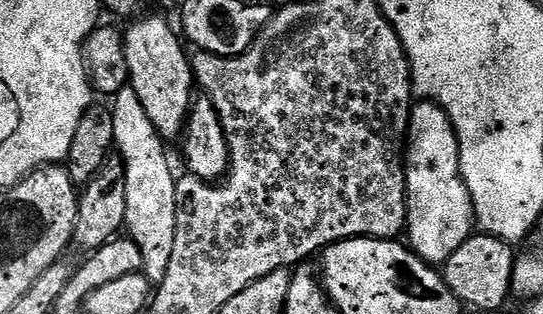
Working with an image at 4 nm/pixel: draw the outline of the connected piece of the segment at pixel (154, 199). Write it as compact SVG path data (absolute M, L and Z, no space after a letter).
M127 85L120 93L113 95L114 145L126 164L126 191L128 212L125 233L136 244L142 257L142 270L151 284L164 280L168 260L176 249L176 173L166 159L167 143L156 132L140 96Z

